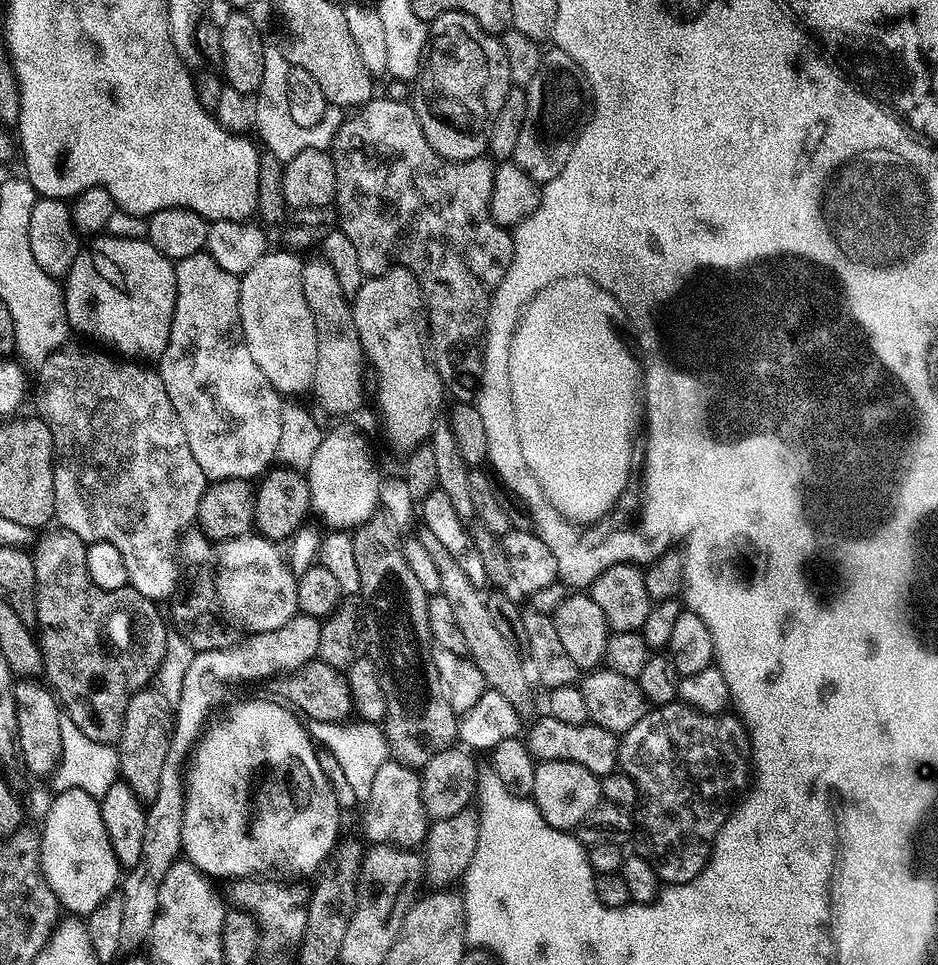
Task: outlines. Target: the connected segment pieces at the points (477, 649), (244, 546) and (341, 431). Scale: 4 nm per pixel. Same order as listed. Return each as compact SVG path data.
M423 526L417 528L414 538L422 542L423 548L430 554L430 559L434 562L435 569L438 570L439 595L444 596L446 602L450 602L450 607L454 610L454 619L457 620L458 627L466 638L468 659L474 662L474 666L478 666L478 670L482 670L484 683L491 691L500 692L513 702L520 702L520 699L528 692L528 676L524 673L525 661L521 653L512 648L510 642L502 638L502 634L498 634L493 620L490 619L487 595L481 588L474 586L470 578L466 578L466 573L458 567L458 562L454 562L450 550L446 550L446 546L438 542L438 537L430 529Z
M259 534L230 538L215 545L214 581L219 611L229 621L237 620L245 633L278 630L278 626L298 615L297 576L288 567L285 553L276 548L279 547L273 541Z
M340 422L329 433L321 437L319 446L304 477L311 496L311 511L332 530L354 530L372 519L379 507L379 486L382 472L379 472L371 456L371 448L365 436L352 424Z

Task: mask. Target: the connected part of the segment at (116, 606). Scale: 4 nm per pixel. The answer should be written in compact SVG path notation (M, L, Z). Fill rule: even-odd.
M59 526L48 531L40 541L35 541L36 549L30 552L36 579L34 628L38 633L42 672L45 677L48 675L51 691L79 730L94 742L115 745L122 734L124 707L134 694L145 691L153 683L162 654L166 652L170 628L165 613L156 609L159 608L157 601L146 598L137 588L102 590L90 582L86 574L86 554L78 534Z

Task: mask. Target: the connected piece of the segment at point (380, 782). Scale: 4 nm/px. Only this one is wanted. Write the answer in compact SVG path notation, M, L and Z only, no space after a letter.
M391 758L381 759L378 775L370 790L370 798L362 802L364 808L364 836L369 845L393 844L395 848L416 850L427 838L430 818L422 806L420 772L407 768Z

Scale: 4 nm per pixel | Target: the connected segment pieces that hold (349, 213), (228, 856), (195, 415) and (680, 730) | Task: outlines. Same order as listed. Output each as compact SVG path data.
M373 98L367 104L355 109L352 116L343 121L336 130L336 137L332 140L330 155L334 162L334 174L336 175L336 198L334 207L339 231L350 238L354 250L358 250L358 262L362 270L368 276L379 276L380 273L388 271L393 266L409 268L414 278L420 284L420 292L424 296L426 311L428 313L428 331L430 337L430 359L436 368L436 373L445 389L456 395L455 399L460 402L468 402L473 399L480 373L480 352L472 352L471 340L481 335L484 326L484 315L488 313L488 303L492 300L492 292L502 282L506 270L512 261L512 232L503 224L496 224L490 214L490 194L492 193L492 173L494 164L491 159L477 158L474 160L445 160L426 142L422 134L422 126L418 122L415 112L412 111L411 103L404 100L393 100L391 98Z
M244 700L226 709L201 731L190 752L182 776L182 856L209 878L256 878L276 872L315 873L338 843L341 801L330 782L326 782L322 766L318 766L317 745L309 729L300 725L302 720L297 713L272 700Z
M207 251L190 254L190 258L179 261L175 265L175 269L176 305L174 306L174 318L170 326L170 342L166 342L166 350L158 361L158 371L162 382L166 386L166 394L170 394L170 402L174 402L174 410L182 422L182 430L186 430L186 442L190 442L190 454L194 454L198 466L202 466L202 474L209 481L255 481L269 471L270 465L268 463L277 459L278 438L282 438L282 410L280 409L282 396L266 378L266 374L262 374L262 370L258 370L258 362L254 362L254 358L250 358L250 350L244 341L244 331L240 325L240 311L238 310L240 277L230 274L230 270L222 270L222 266L218 266L218 262L214 262L214 258L209 256Z
M679 702L649 707L644 716L619 737L618 768L634 782L638 797L634 809L634 848L642 859L648 860L660 882L685 884L704 868L718 830L733 807L732 791L743 789L749 783L749 752L748 732L739 716L706 714Z

